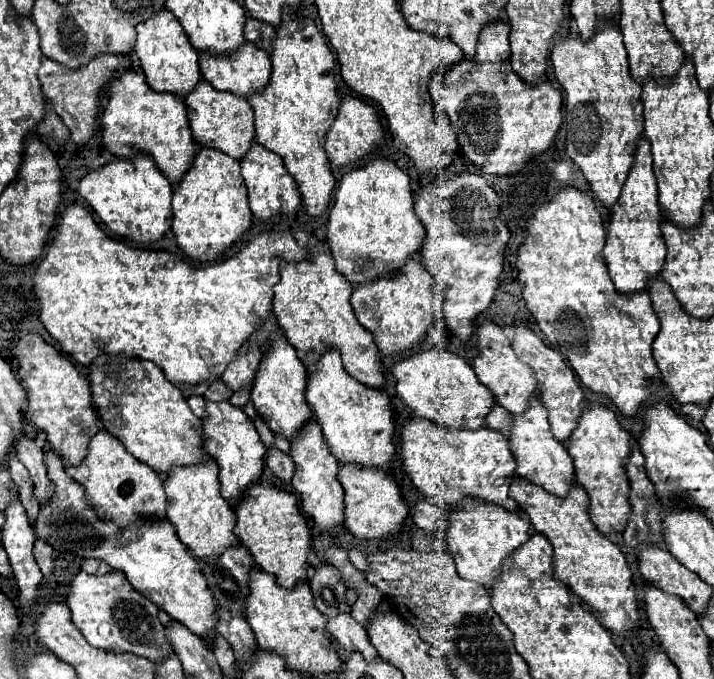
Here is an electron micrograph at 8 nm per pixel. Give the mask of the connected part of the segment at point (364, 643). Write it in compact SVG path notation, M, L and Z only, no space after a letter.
M341 613L333 619L329 619L327 623L327 631L337 639L337 643L347 649L349 653L351 651L357 651L365 657L365 661L375 661L379 655L375 651L375 647L371 645L369 637L367 637L367 631L365 627L361 627L351 615L347 613Z

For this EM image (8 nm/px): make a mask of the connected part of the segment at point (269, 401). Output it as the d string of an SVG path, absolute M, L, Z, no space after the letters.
M285 337L273 341L271 351L261 359L255 385L251 389L251 401L259 417L267 423L267 427L287 441L293 441L297 431L309 419L313 419L313 409L305 399L305 387L307 387L307 371L299 361L295 347Z

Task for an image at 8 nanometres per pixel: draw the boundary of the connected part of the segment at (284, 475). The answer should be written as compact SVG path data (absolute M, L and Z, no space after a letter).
M273 447L267 453L267 467L273 471L273 475L277 477L279 483L291 483L293 473L295 473L295 463L289 455L279 451L277 447Z

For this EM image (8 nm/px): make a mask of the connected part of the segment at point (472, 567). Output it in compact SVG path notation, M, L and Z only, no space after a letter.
M465 501L461 509L453 509L449 515L449 551L457 563L457 573L461 579L469 579L481 583L483 587L493 587L497 575L501 575L501 563L509 557L517 547L521 547L529 539L529 519L509 513L499 505L481 503L481 501Z

